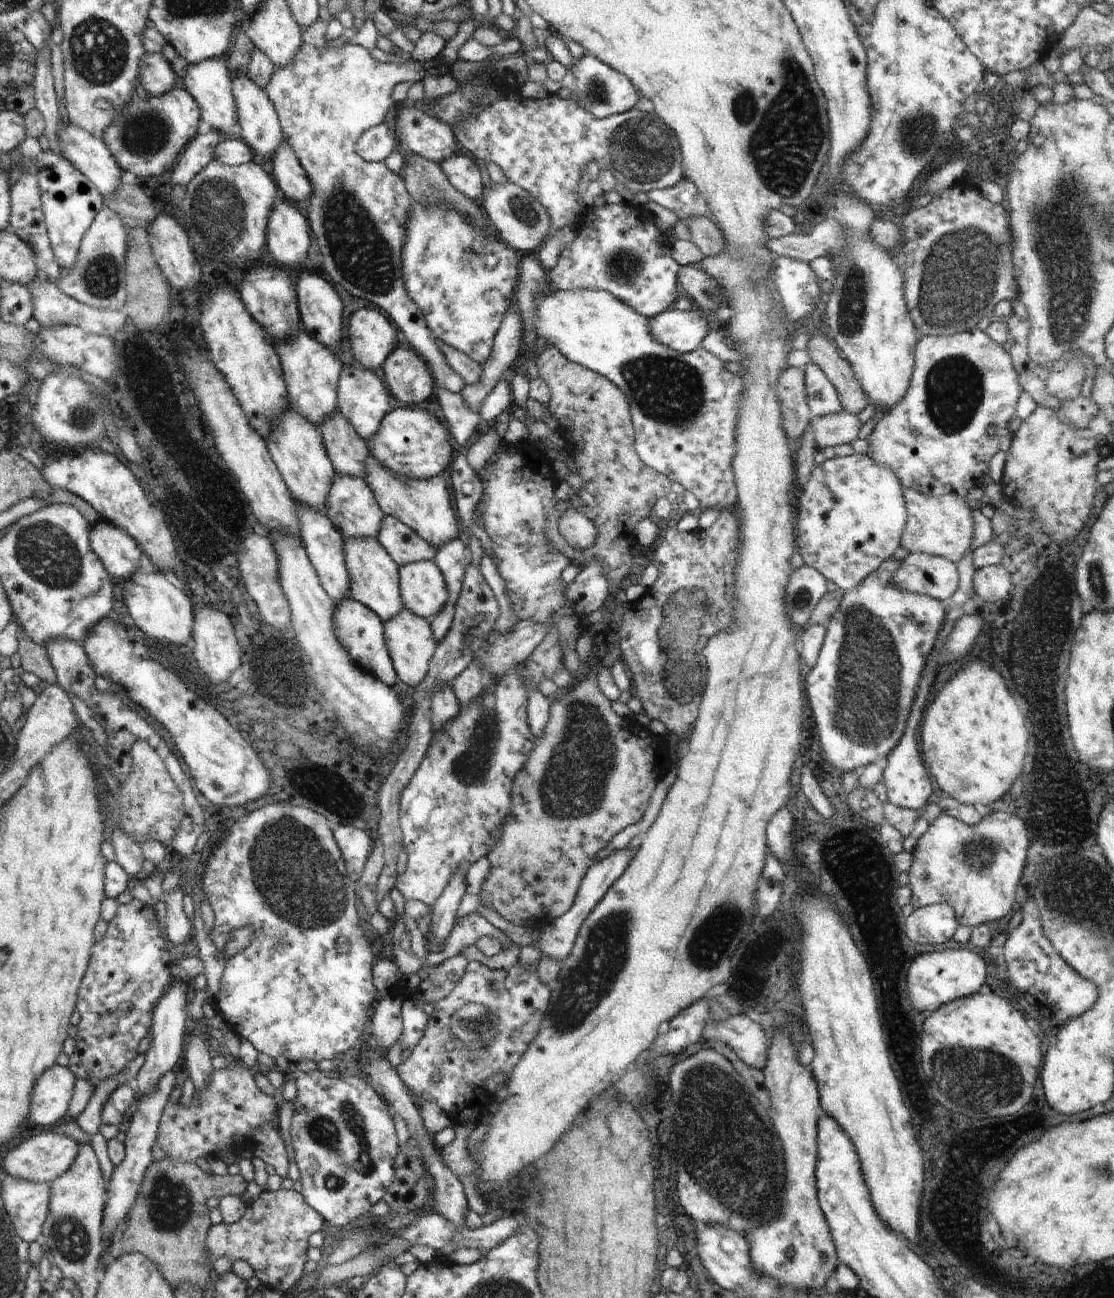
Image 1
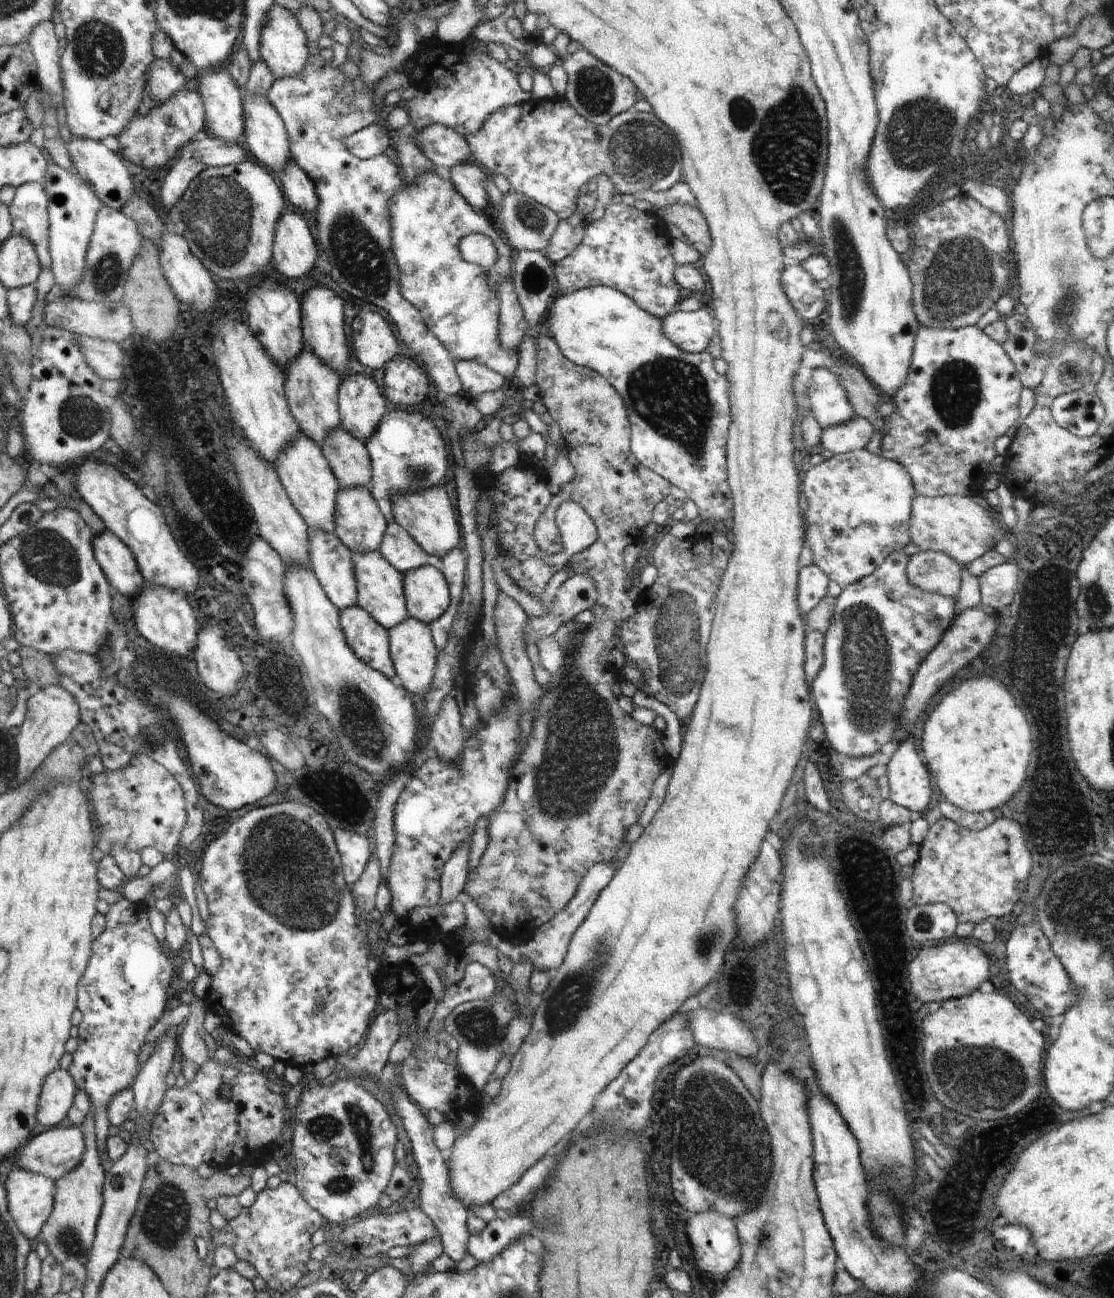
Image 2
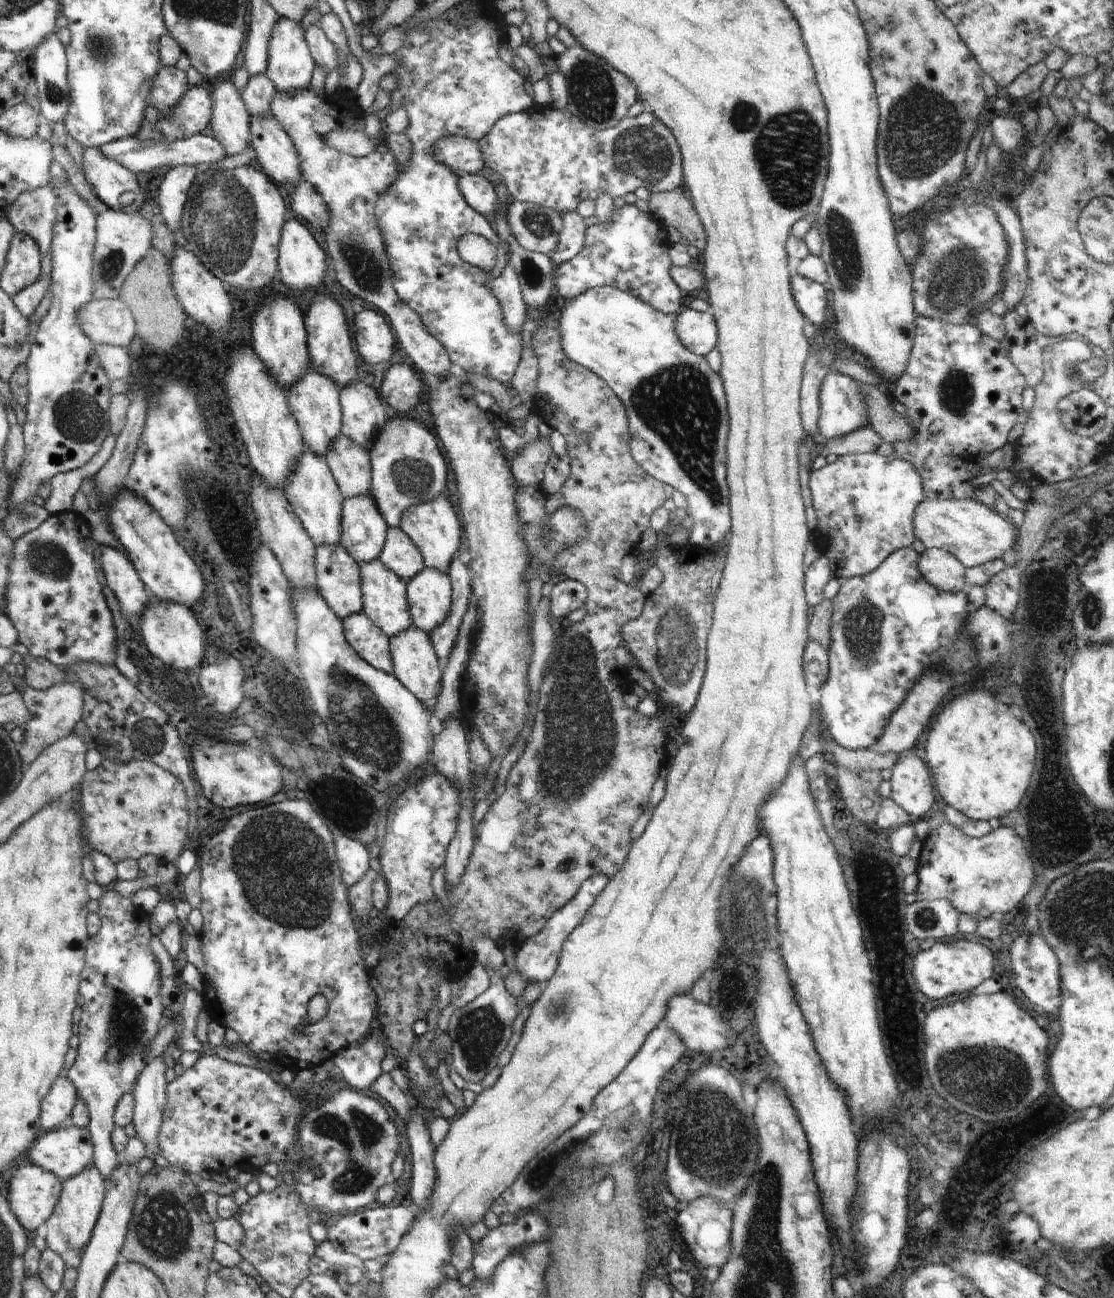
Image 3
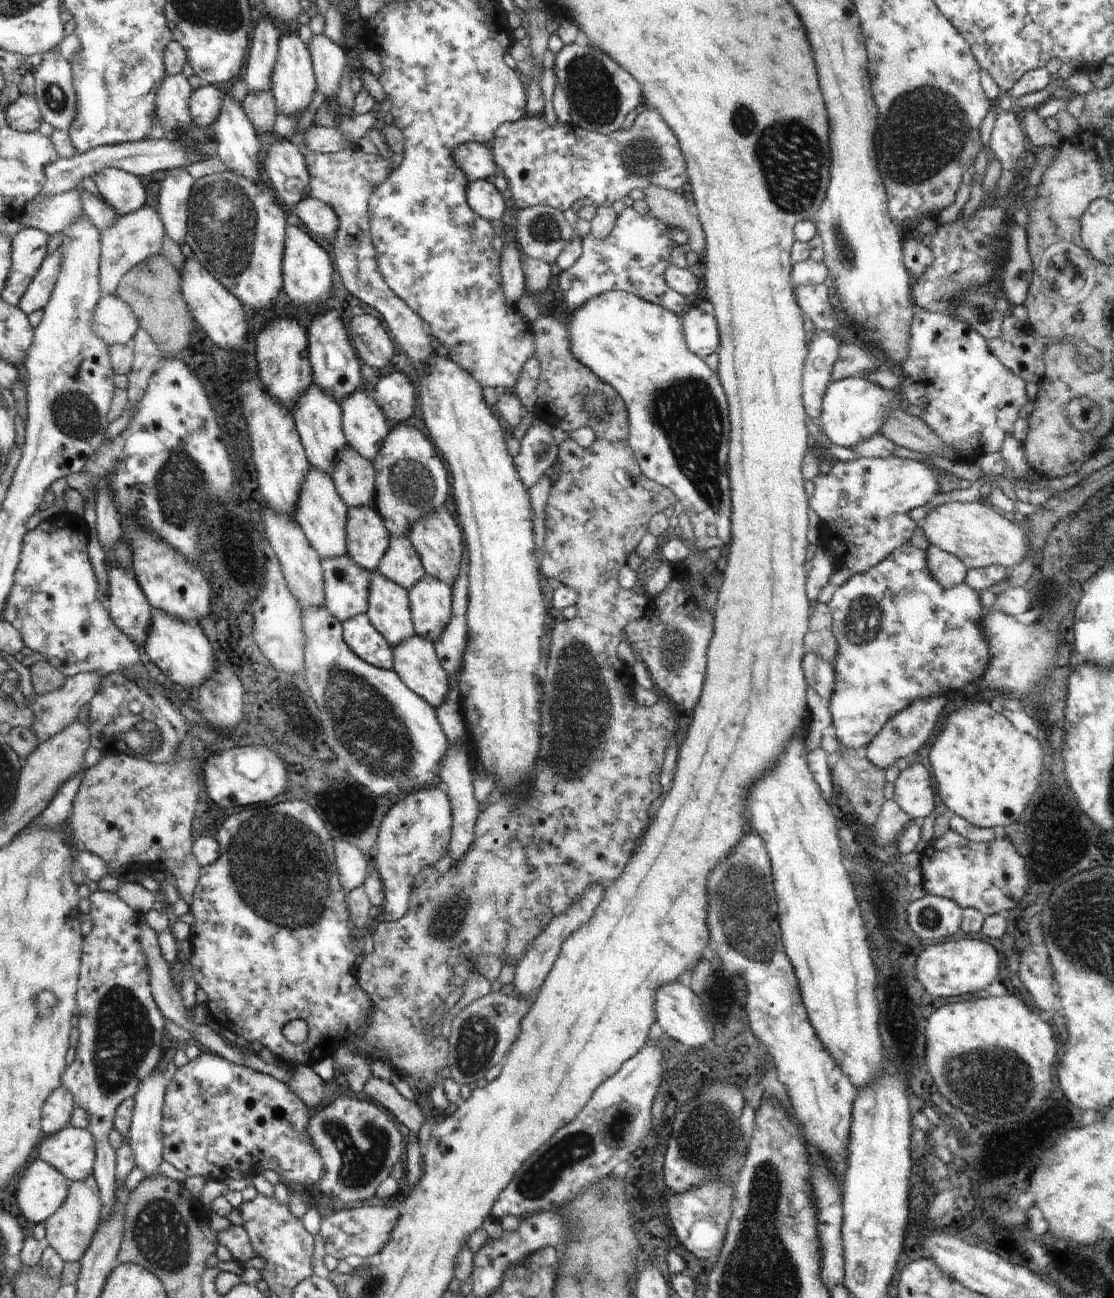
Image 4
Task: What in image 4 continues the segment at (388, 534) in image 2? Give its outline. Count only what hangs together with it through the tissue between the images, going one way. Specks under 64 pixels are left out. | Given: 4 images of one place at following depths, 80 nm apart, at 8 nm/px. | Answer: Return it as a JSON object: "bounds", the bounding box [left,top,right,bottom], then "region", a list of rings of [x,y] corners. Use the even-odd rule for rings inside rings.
{"bounds":[378,536,427,591],"region":[[[407,536],[390,538],[390,546],[380,562],[378,572],[408,591],[420,578],[427,575],[422,562]]]}

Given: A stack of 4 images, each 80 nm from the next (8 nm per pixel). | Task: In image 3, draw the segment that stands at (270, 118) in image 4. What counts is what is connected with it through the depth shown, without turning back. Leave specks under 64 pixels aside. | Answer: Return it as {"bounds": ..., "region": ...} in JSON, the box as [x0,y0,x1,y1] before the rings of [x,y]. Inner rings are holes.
{"bounds":[241,74,276,116],"region":[[[258,74],[250,78],[248,85],[241,91],[242,102],[250,116],[264,116],[270,114],[270,102],[276,94],[274,84],[265,74]]]}

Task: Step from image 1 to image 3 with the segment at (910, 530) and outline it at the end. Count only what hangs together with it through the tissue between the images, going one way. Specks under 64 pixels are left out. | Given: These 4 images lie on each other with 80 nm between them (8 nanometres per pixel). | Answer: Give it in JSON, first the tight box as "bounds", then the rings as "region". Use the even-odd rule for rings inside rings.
{"bounds":[913,499,1021,569],"region":[[[926,499],[913,515],[914,535],[926,549],[936,548],[952,554],[965,569],[1002,560],[1009,549],[1019,550],[1021,532],[1012,521],[990,505],[973,499]]]}

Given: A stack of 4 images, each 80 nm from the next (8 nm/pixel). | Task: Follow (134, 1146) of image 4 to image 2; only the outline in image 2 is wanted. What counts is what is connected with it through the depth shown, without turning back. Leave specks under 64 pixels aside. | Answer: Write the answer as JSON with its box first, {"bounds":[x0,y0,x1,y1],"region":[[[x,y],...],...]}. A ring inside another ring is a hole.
{"bounds":[131,1026,179,1126],"region":[[[177,1026],[170,1027],[157,1039],[152,1054],[144,1066],[140,1067],[131,1086],[135,1098],[133,1117],[144,1119],[150,1126],[167,1090],[166,1074],[171,1071],[172,1062],[178,1056],[179,1036],[176,1028]]]}

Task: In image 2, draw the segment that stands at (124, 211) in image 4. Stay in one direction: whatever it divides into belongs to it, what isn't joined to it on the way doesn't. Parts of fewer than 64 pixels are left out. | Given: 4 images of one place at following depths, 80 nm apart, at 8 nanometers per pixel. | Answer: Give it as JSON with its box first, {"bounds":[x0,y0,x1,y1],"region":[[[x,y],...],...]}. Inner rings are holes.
{"bounds":[65,135,134,210],"region":[[[72,135],[70,140],[65,142],[65,147],[80,178],[91,186],[103,206],[121,210],[127,198],[134,193],[133,172],[126,162],[118,154],[112,152],[110,146],[104,141]]]}

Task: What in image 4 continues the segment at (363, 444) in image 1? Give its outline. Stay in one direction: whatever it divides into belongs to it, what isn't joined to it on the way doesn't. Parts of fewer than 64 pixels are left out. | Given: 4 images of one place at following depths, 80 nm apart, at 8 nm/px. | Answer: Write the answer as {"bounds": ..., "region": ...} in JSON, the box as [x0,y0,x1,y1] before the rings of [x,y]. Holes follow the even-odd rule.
{"bounds":[331,444,376,508],"region":[[[348,444],[338,454],[336,470],[331,476],[336,492],[346,507],[360,508],[360,506],[375,506],[376,498],[375,469],[371,462],[364,460],[356,450]]]}

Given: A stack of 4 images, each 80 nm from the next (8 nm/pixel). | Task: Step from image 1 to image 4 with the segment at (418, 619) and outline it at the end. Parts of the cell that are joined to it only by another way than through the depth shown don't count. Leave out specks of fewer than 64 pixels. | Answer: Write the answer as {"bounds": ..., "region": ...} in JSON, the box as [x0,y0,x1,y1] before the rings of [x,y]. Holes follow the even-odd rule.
{"bounds":[393,636,450,708],"region":[[[410,636],[404,642],[400,642],[396,648],[393,648],[393,671],[398,674],[398,677],[410,688],[416,692],[430,706],[436,708],[438,704],[446,698],[448,694],[448,686],[450,686],[450,678],[446,670],[442,668],[440,660],[436,655],[436,650],[430,640],[422,636]]]}

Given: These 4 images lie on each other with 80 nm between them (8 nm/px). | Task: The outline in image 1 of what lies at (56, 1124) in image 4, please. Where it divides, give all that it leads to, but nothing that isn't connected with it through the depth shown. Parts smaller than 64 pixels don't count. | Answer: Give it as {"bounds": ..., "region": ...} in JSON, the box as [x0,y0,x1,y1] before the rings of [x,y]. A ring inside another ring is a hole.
{"bounds":[29,1064,76,1130],"region":[[[58,1064],[40,1076],[29,1106],[29,1121],[36,1130],[53,1128],[60,1118],[66,1116],[76,1081],[67,1067]]]}

